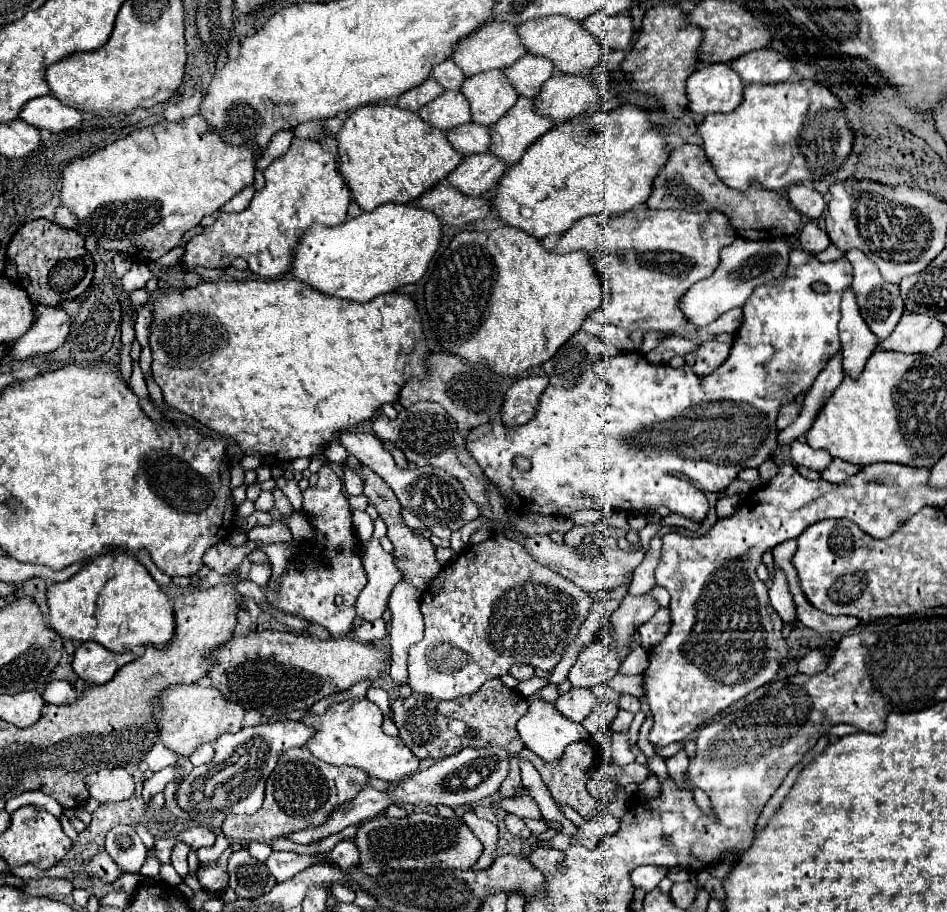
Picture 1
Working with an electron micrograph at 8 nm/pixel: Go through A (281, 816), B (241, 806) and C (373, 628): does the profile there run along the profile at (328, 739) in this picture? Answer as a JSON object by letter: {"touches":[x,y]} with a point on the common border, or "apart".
{"A":{"touches":[333,764]},"B":{"touches":[309,727]},"C":"apart"}

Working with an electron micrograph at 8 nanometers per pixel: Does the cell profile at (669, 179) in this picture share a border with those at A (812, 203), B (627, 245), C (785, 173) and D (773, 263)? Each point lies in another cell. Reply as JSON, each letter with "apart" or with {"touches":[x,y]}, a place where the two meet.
{"A":{"touches":[793,206]},"B":{"touches":[696,212]},"C":{"touches":[728,185]},"D":{"touches":[760,240]}}

